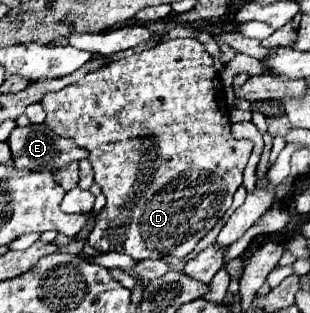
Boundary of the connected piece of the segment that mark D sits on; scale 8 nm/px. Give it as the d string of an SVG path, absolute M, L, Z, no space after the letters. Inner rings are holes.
M170 39L164 41L160 45L156 45L154 49L136 53L132 57L126 59L118 59L112 61L110 65L88 73L84 79L70 83L68 87L64 87L62 91L50 93L42 99L42 107L46 111L46 121L50 125L50 129L60 135L60 137L68 137L72 141L76 141L76 145L82 145L84 149L90 151L90 163L94 167L94 181L102 187L102 193L106 195L106 207L96 215L96 225L88 237L88 245L100 253L106 251L118 251L124 255L130 255L134 261L144 261L144 259L162 259L166 255L172 257L186 257L196 243L216 225L216 221L228 211L230 203L232 203L232 195L234 191L240 187L242 183L242 173L244 167L248 163L248 157L252 153L254 143L248 139L234 139L230 135L230 111L226 105L226 97L224 97L224 85L212 65L212 57L204 51L202 43L196 39ZM136 129L144 129L146 135L138 137Z

